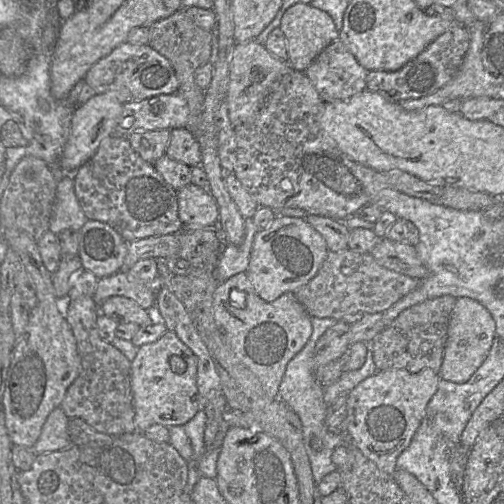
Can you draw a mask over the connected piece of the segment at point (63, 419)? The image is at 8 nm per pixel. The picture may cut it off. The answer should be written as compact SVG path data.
M60 407L55 408L42 426L40 436L31 448L37 455L60 451L72 442L68 433L69 418Z

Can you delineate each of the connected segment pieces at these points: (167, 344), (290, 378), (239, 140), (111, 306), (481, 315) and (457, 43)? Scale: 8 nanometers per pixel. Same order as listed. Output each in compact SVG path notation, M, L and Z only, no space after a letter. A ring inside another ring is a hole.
M166 331L157 341L138 347L130 363L135 430L144 431L152 424L168 428L187 423L200 410L196 378L197 357L175 333Z
M310 317L312 333L305 346L287 364L283 379L279 386L278 399L286 403L299 417L302 423L303 440L314 481L317 484L328 473L335 471L336 467L331 461L333 450L339 445L349 445L350 441L344 430L330 431L325 425L327 405L323 399L324 388L321 387L314 376L313 355L316 343L321 335L336 323L333 318ZM312 440L320 440L322 449L314 451Z
M290 69L273 85L256 116L234 127L236 157L232 173L259 207L275 212L300 208L307 215L344 221L384 189L439 203L443 187L403 171L378 172L341 153L320 127L324 105L305 72Z
M113 296L99 305L100 313L116 323L135 323L146 327L161 322L162 317L156 307L145 310L135 301L122 296Z
M469 297L457 298L450 315L443 360L441 368L437 373L439 378L458 384L466 383L489 355L495 336L495 330L495 320L480 302Z
M455 23L436 38L417 57L397 71L370 71L366 88L392 102L419 99L434 94L458 73L469 48L470 35L466 26Z

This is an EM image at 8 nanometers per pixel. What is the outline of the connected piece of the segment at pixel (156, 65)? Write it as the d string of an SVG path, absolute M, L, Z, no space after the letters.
M127 42L117 46L109 55L96 62L87 72L85 83L97 94L114 94L123 104L154 96L175 94L179 82L171 62L150 45Z

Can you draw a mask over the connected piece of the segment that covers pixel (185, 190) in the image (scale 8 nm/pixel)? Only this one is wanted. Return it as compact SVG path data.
M190 183L177 191L178 215L184 226L213 228L219 219L217 203L210 193Z

